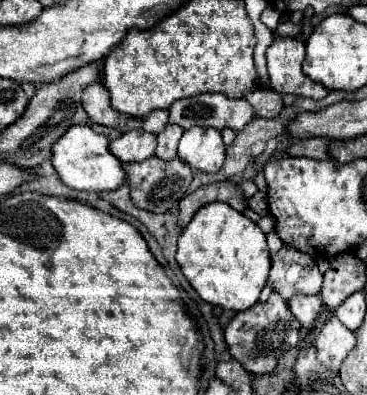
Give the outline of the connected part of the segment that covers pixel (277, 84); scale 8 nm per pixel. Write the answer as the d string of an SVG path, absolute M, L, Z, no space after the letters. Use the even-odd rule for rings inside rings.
M274 39L266 49L268 75L270 85L278 93L308 97L308 99L324 99L328 89L310 81L302 73L304 61L304 43L300 39Z

